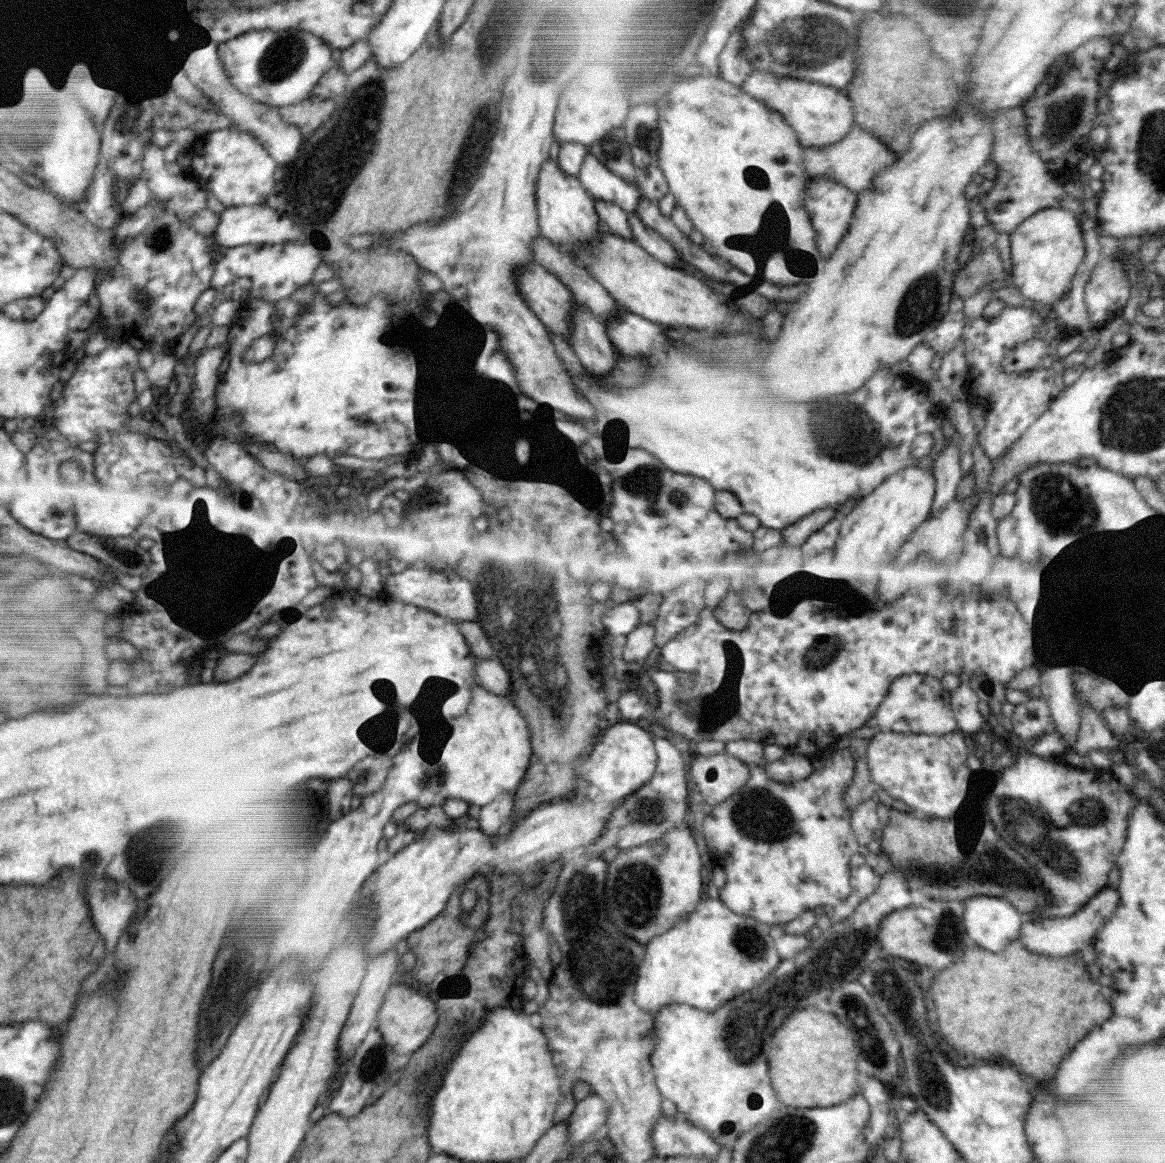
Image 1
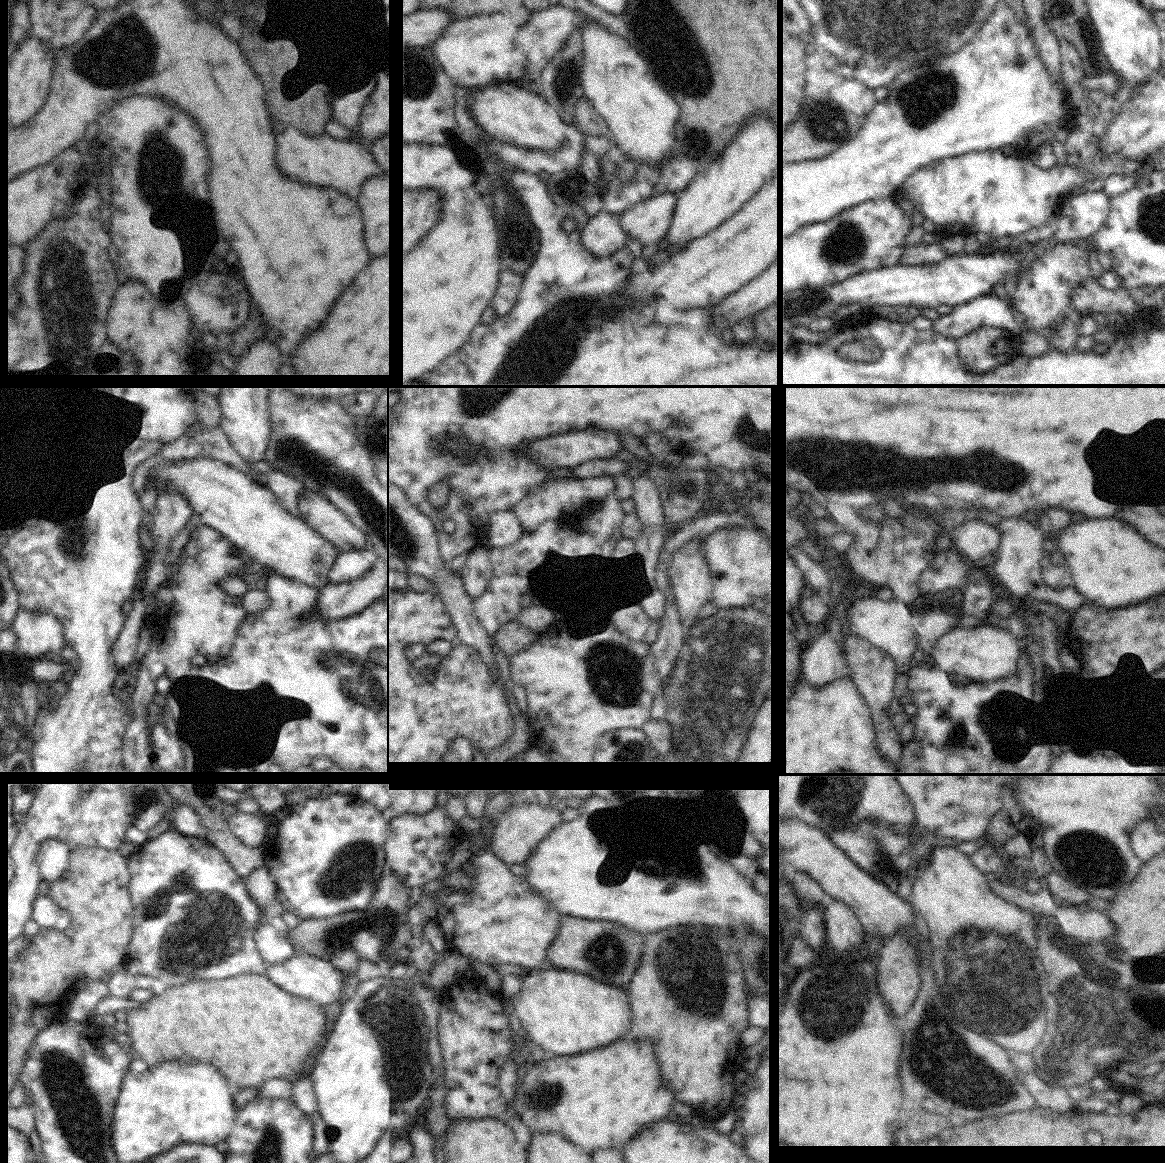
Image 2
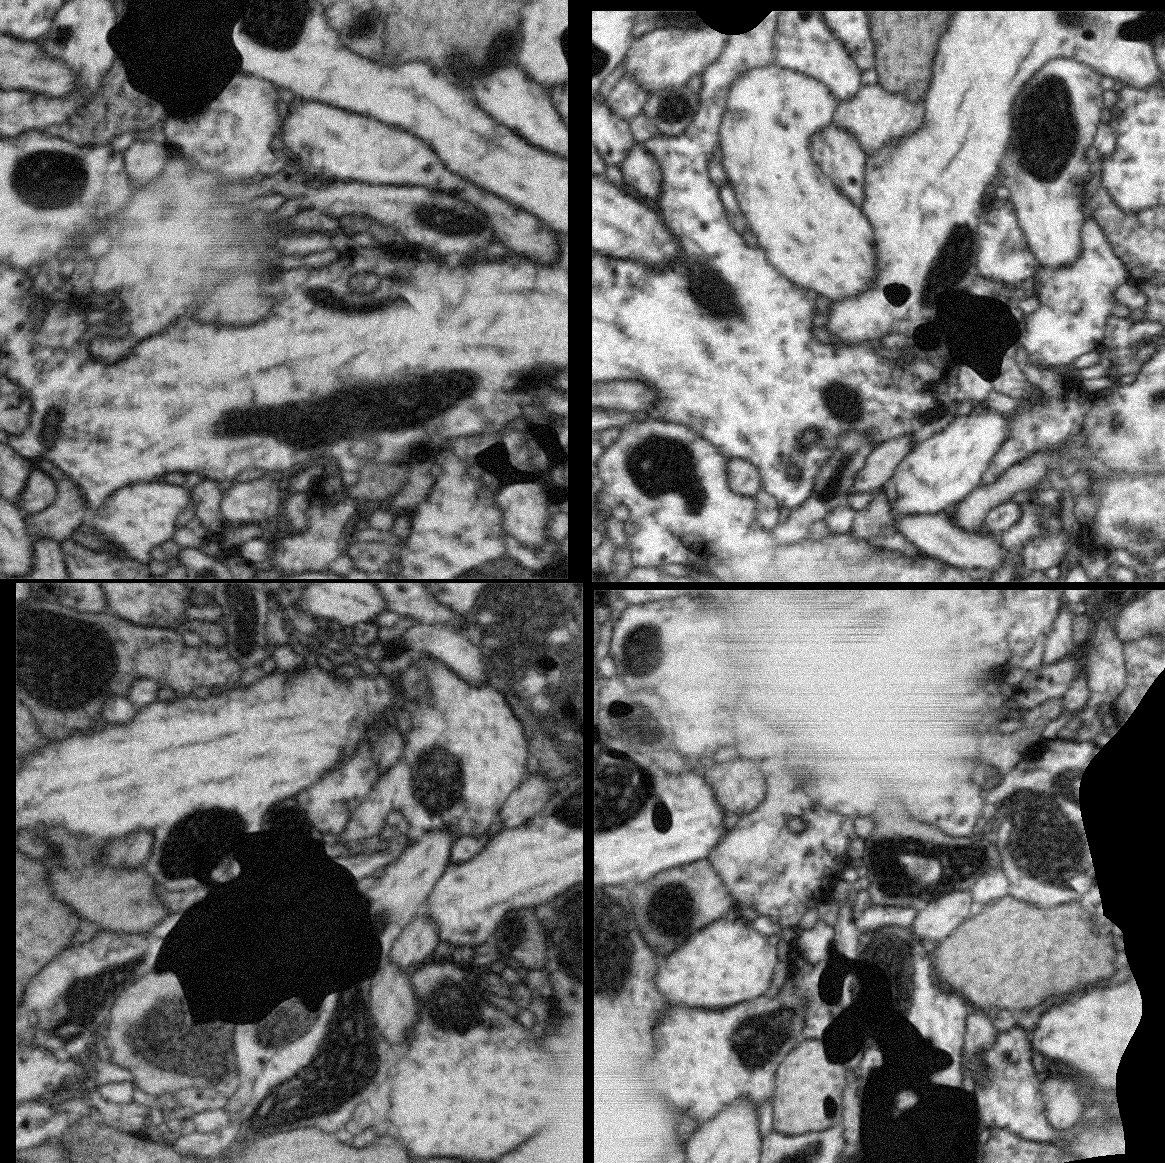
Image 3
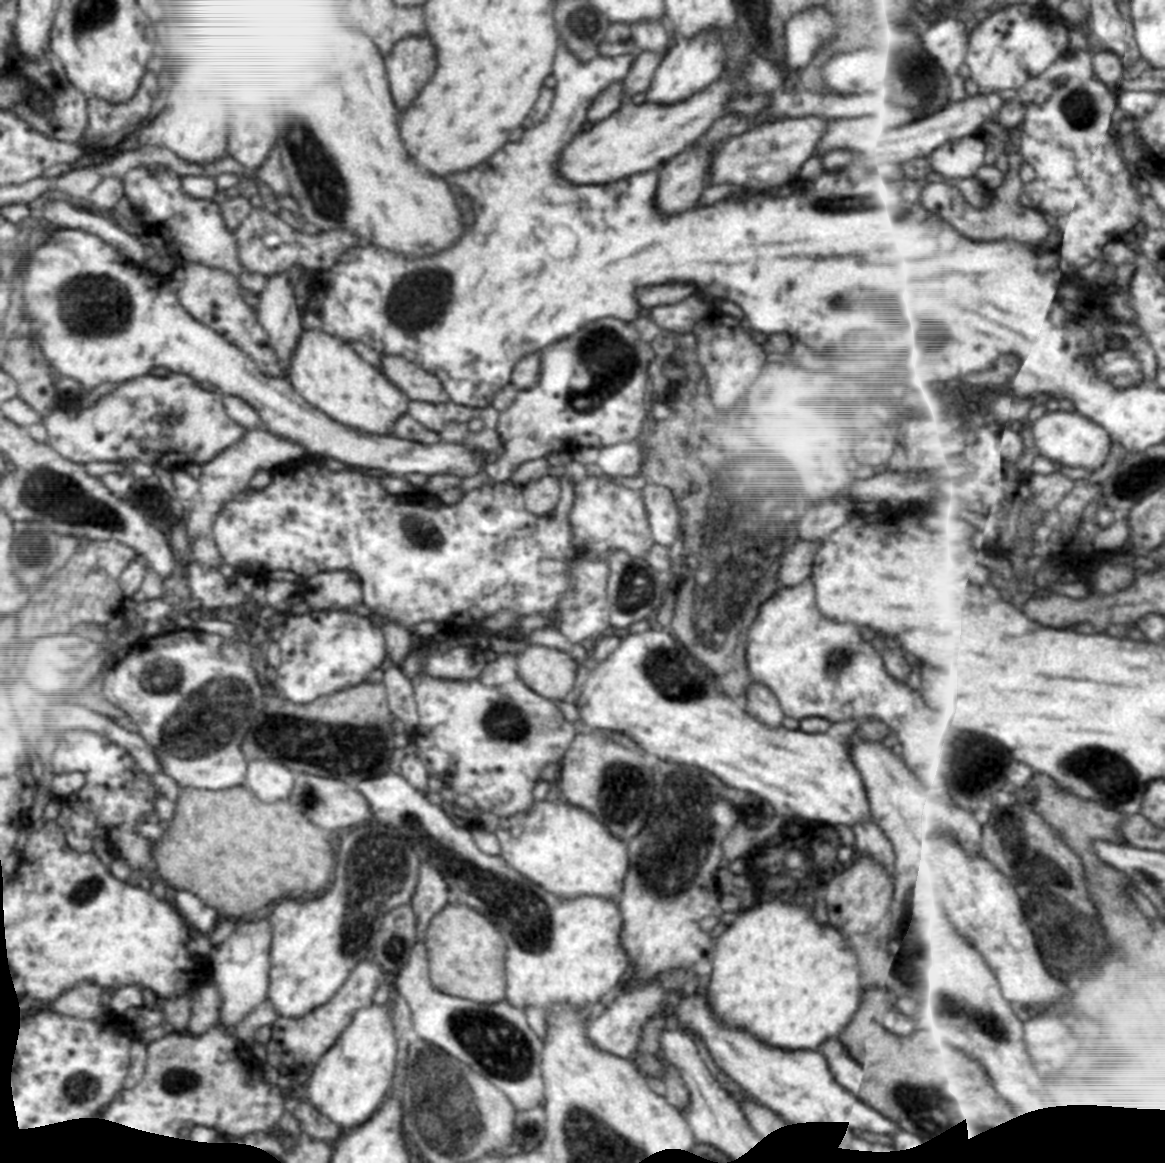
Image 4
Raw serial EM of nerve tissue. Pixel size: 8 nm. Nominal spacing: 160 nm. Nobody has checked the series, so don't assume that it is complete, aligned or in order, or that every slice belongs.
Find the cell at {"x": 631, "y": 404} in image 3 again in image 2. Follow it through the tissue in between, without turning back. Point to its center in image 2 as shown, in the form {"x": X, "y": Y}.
{"x": 570, "y": 449}

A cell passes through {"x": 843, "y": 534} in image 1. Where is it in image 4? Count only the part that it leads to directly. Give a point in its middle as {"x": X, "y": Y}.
{"x": 326, "y": 371}

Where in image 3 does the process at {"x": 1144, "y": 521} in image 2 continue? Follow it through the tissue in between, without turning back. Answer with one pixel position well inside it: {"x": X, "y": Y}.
{"x": 54, "y": 524}

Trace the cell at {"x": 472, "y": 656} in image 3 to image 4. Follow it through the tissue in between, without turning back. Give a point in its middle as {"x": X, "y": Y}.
{"x": 796, "y": 567}

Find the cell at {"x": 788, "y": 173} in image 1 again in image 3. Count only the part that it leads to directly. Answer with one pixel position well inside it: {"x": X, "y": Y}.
{"x": 811, "y": 232}

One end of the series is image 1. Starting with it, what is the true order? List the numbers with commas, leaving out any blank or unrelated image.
1, 4, 3, 2

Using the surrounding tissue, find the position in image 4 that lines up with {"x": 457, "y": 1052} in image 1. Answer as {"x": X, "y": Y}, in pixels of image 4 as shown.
{"x": 802, "y": 955}

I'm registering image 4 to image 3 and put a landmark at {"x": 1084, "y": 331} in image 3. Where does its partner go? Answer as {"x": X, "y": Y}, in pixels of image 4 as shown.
{"x": 166, "y": 213}

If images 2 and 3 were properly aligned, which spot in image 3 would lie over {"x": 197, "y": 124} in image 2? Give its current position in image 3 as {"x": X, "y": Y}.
{"x": 1005, "y": 73}

